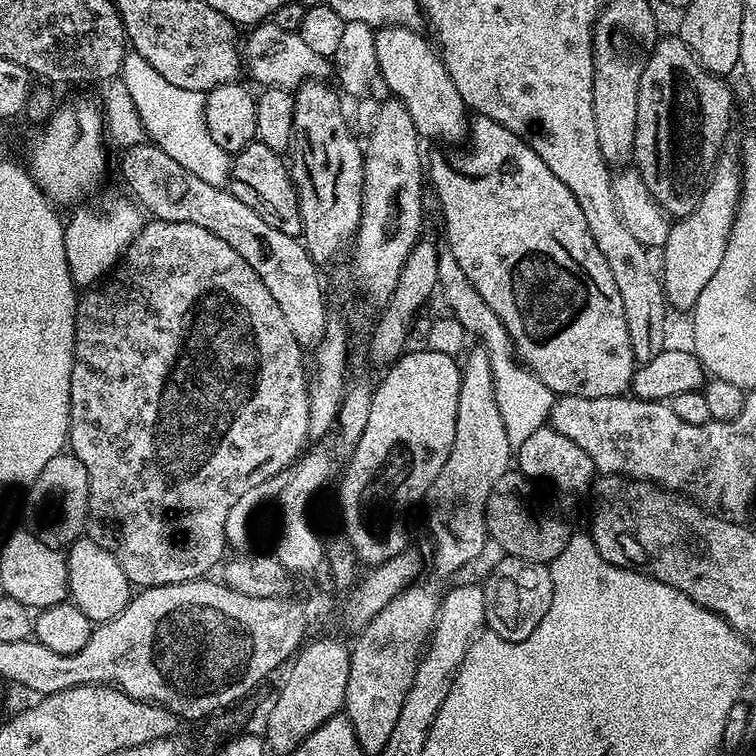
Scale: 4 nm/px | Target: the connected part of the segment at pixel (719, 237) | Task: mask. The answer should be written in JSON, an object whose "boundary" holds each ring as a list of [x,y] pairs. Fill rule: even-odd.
{"boundary":[[[739,151],[721,152],[698,206],[690,215],[681,217],[669,227],[667,242],[660,252],[660,279],[667,305],[673,311],[691,311],[722,262],[729,242],[729,230],[732,229],[736,217],[735,207],[740,194],[741,171],[742,156]]]}

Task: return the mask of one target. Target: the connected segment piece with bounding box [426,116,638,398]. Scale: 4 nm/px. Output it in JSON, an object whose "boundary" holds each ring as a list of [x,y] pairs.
{"boundary":[[[476,116],[471,121],[466,137],[466,145],[468,149],[465,152],[456,152],[460,150],[440,150],[444,152],[436,152],[432,156],[432,161],[427,161],[426,176],[430,181],[430,188],[436,191],[436,196],[440,199],[440,212],[444,215],[444,236],[448,239],[448,248],[452,251],[452,256],[456,259],[455,267],[462,274],[466,274],[468,283],[474,286],[474,290],[478,290],[480,297],[486,302],[486,306],[490,306],[490,310],[494,310],[494,314],[498,314],[498,318],[502,322],[502,326],[506,328],[506,334],[510,334],[512,339],[512,347],[515,355],[518,357],[524,367],[534,373],[552,392],[556,393],[557,397],[561,396],[581,396],[582,398],[610,398],[611,396],[625,395],[631,389],[633,373],[638,367],[635,360],[634,350],[631,349],[630,333],[626,328],[626,317],[623,313],[621,295],[618,294],[618,285],[614,282],[614,277],[611,273],[610,266],[606,264],[606,258],[602,256],[602,251],[598,250],[597,243],[594,242],[593,235],[590,234],[590,229],[586,224],[585,215],[582,214],[582,206],[578,206],[578,198],[574,198],[574,194],[570,194],[570,190],[566,190],[566,185],[553,174],[550,166],[546,166],[546,162],[542,162],[542,158],[538,158],[538,154],[534,154],[534,150],[530,145],[525,144],[522,138],[518,138],[518,134],[514,134],[510,130],[506,130],[506,126],[502,126],[498,122],[494,122],[485,116]]]}

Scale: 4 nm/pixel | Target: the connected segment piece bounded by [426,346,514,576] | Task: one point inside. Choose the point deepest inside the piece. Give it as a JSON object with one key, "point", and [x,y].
{"point":[457,499]}

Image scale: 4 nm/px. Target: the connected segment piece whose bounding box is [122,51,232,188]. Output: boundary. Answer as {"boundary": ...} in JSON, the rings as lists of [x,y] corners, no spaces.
{"boundary":[[[129,51],[124,57],[122,79],[129,87],[134,106],[141,115],[147,139],[198,178],[211,186],[225,187],[232,169],[232,156],[222,150],[222,146],[216,145],[214,138],[210,138],[210,130],[206,130],[205,93],[182,90],[182,86],[170,86],[170,82],[166,82],[166,78],[162,78],[162,74],[150,66],[150,62],[134,51]]]}

